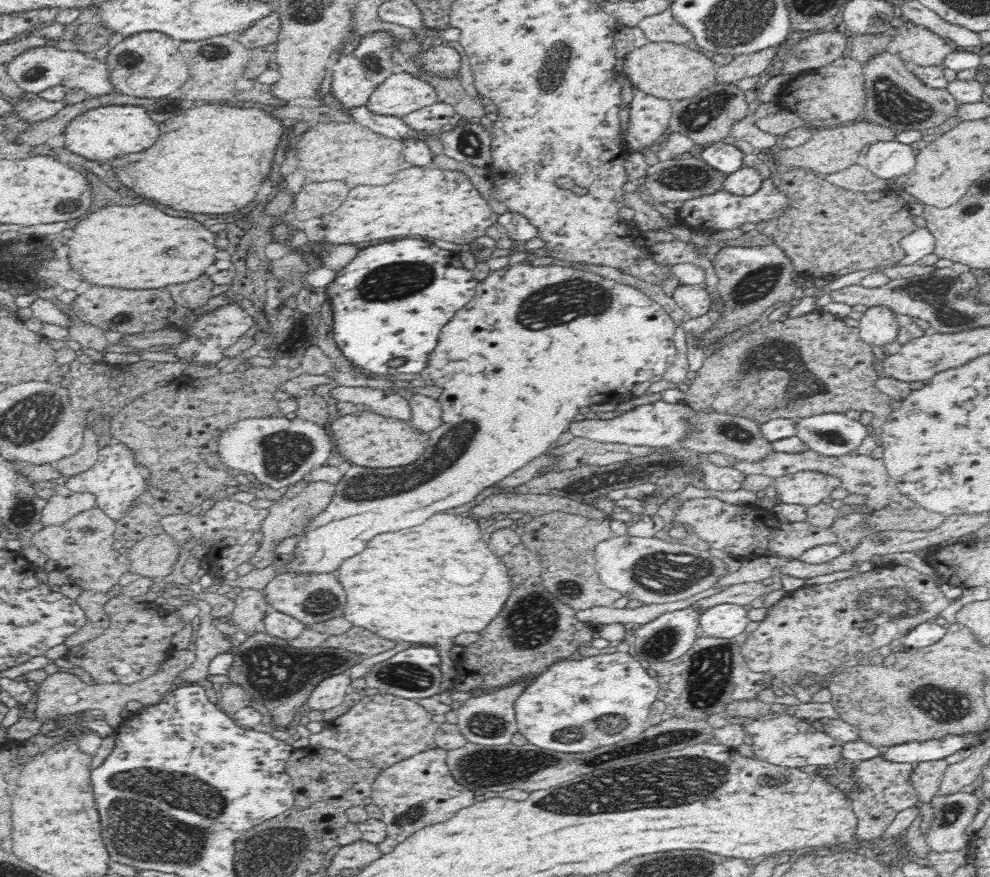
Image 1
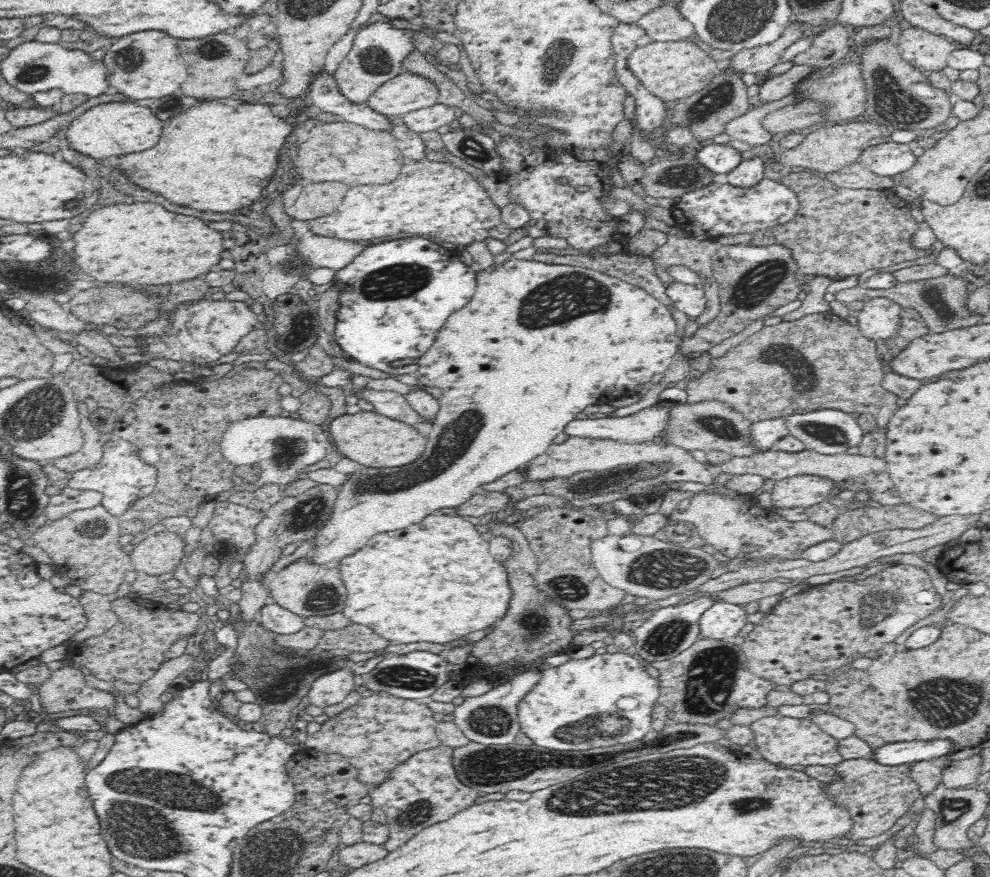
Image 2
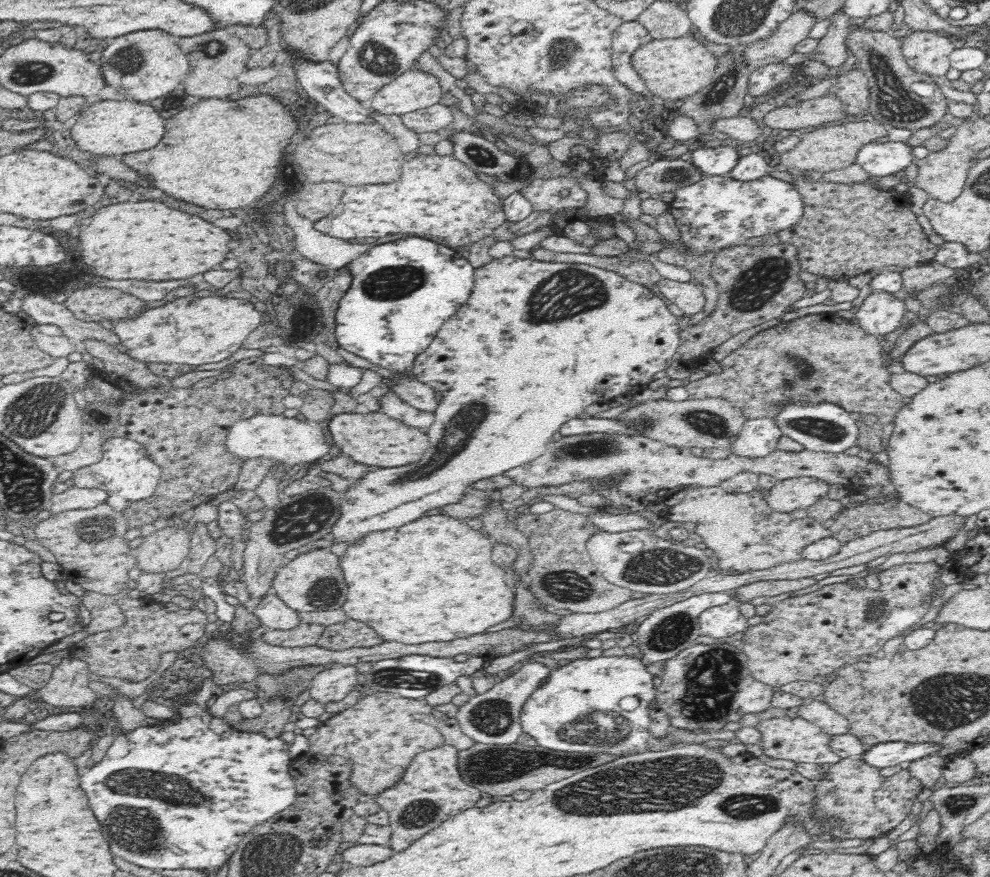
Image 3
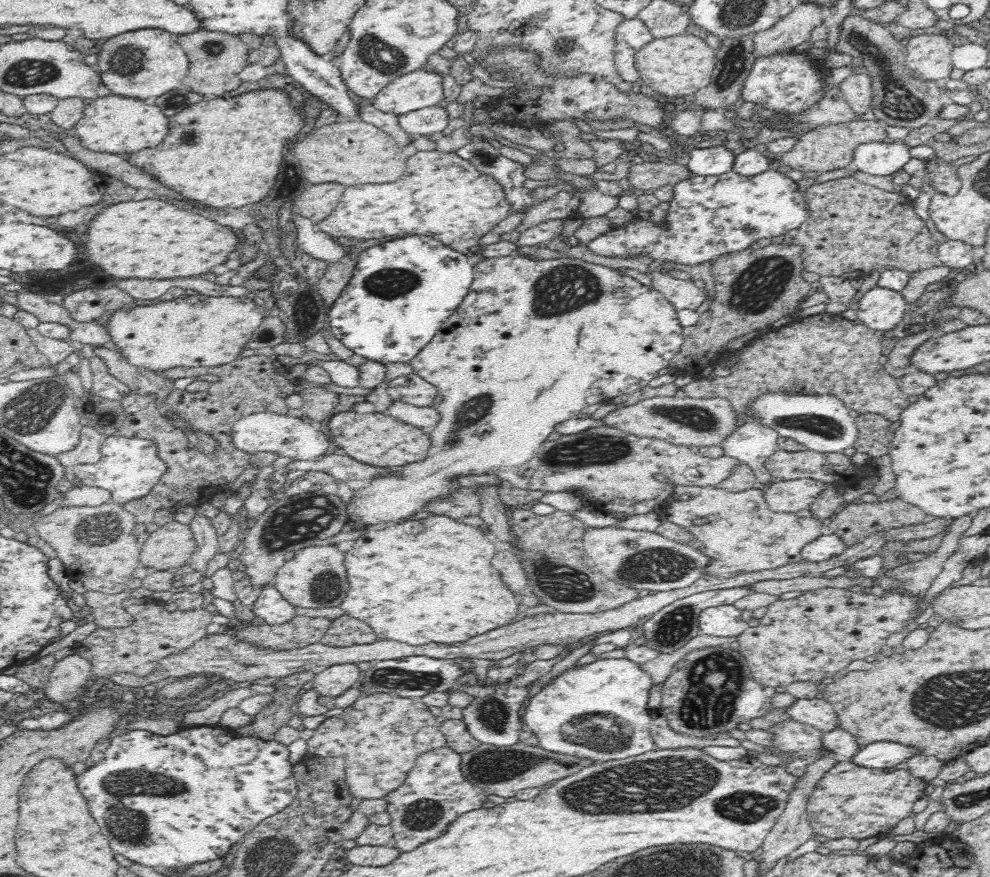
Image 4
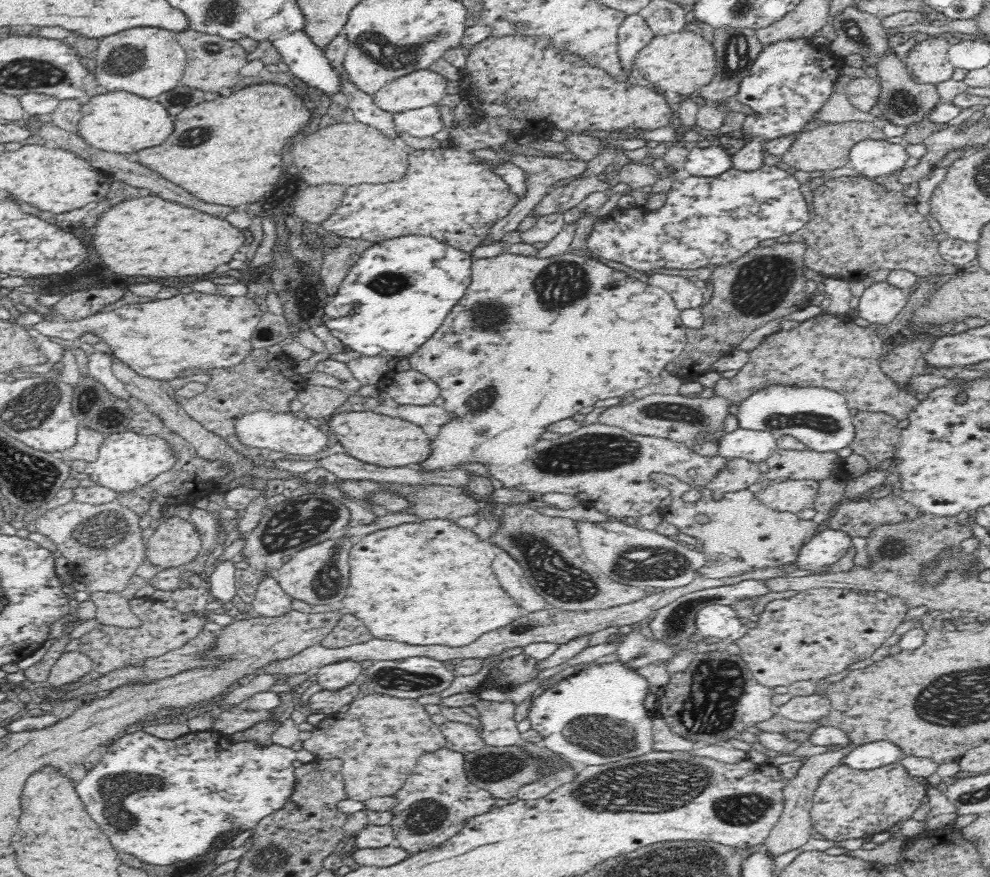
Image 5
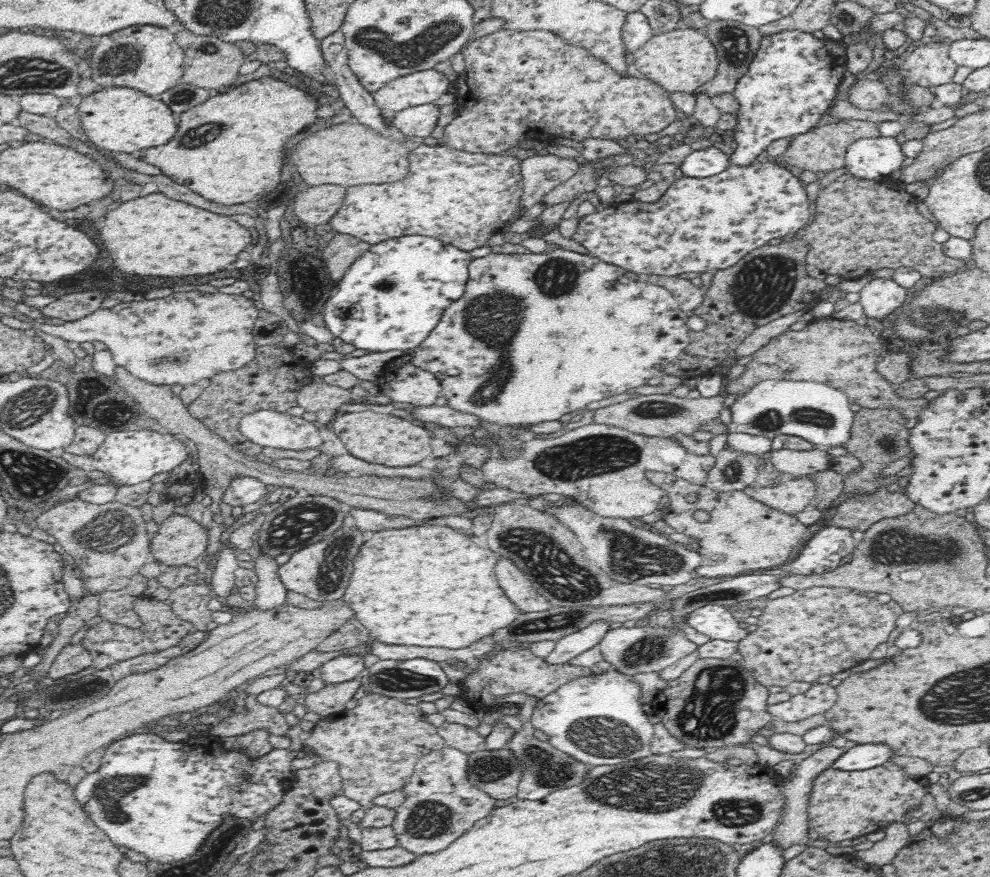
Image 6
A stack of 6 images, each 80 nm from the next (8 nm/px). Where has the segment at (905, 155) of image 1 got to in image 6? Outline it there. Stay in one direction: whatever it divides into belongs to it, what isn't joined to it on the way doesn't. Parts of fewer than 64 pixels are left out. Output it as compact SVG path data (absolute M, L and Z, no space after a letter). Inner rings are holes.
M870 137L856 140L846 150L846 167L860 179L878 180L902 169L905 158L894 137Z

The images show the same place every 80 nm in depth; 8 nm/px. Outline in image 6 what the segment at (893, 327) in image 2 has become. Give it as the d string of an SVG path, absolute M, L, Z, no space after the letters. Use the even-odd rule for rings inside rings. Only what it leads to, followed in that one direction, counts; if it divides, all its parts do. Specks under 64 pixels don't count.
M892 279L869 280L859 293L864 316L879 321L886 320L888 315L894 315L906 303L906 291Z

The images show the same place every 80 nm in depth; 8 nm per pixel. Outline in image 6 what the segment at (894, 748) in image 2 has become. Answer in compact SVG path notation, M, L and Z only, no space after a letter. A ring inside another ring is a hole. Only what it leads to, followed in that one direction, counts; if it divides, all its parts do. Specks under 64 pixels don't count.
M884 743L857 744L840 756L833 767L838 770L868 770L890 761L894 755L892 747Z

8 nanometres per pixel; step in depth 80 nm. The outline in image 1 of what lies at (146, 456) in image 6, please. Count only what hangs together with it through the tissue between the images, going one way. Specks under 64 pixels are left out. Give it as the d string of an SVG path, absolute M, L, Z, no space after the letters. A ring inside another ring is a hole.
M112 441L99 449L98 460L83 473L68 477L64 486L71 492L78 494L92 494L95 497L95 506L104 510L104 514L112 516L112 520L120 520L126 508L133 506L137 497L148 488L148 469L134 458L134 453L120 442Z

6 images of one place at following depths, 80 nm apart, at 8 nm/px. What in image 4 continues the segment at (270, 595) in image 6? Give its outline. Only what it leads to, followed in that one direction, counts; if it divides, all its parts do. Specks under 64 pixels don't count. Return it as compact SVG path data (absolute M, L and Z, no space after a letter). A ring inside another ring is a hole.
M272 584L257 592L258 598L252 609L257 620L269 625L289 623L295 616L294 607L290 601L282 597Z

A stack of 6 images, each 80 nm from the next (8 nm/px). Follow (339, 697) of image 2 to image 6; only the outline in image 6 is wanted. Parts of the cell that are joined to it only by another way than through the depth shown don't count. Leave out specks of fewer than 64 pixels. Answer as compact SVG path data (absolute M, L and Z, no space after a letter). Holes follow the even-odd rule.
M338 655L325 662L317 675L326 684L336 684L352 680L364 670L364 661L358 655Z

